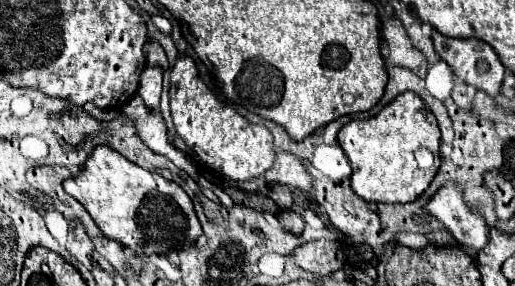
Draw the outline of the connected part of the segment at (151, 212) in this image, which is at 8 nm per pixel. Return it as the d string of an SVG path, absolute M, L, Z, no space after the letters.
M98 145L92 151L80 175L64 181L64 189L86 207L104 235L140 257L182 251L194 245L202 233L194 205L180 185L130 163L106 145Z

